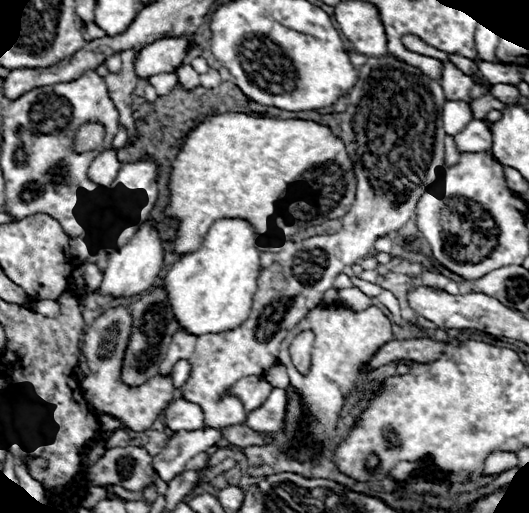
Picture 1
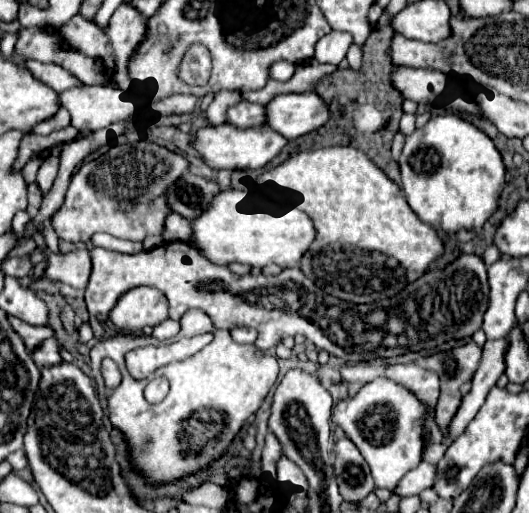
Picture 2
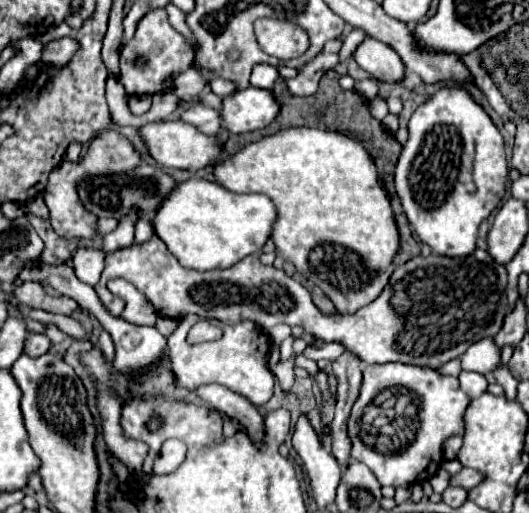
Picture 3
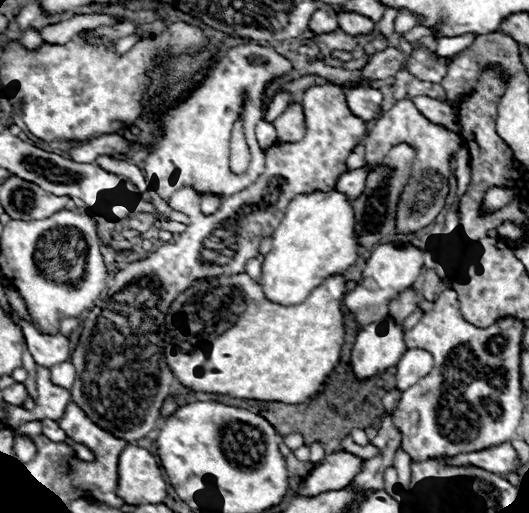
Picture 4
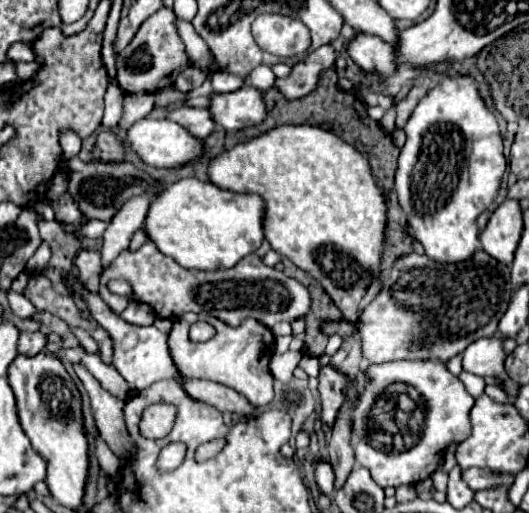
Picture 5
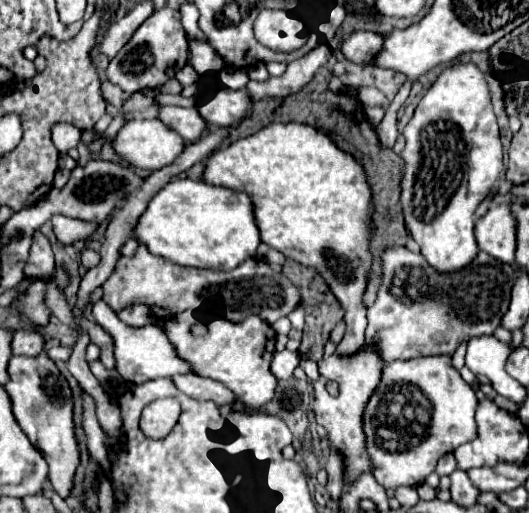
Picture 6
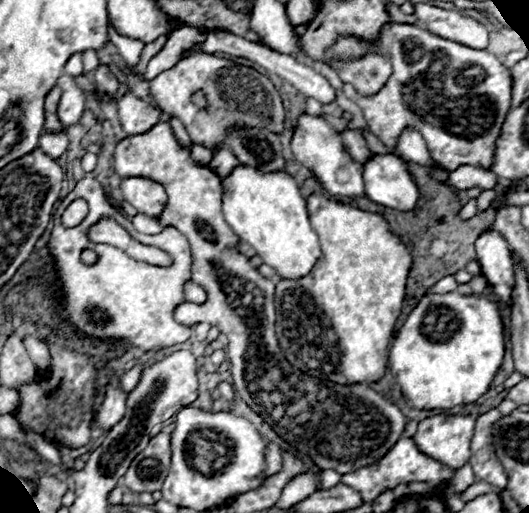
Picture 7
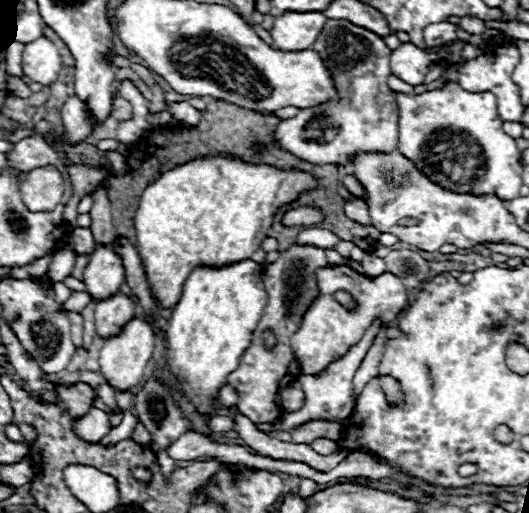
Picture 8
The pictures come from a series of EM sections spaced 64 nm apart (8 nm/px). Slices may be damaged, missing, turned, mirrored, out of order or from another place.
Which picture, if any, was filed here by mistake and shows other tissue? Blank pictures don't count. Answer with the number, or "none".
none

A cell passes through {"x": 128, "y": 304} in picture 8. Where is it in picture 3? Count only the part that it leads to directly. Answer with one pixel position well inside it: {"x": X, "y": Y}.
{"x": 209, "y": 121}

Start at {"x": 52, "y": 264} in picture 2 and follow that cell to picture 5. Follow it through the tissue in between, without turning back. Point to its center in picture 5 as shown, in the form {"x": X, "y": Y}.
{"x": 89, "y": 264}

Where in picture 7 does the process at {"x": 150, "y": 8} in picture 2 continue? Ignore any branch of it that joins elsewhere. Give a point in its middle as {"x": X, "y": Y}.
{"x": 395, "y": 14}

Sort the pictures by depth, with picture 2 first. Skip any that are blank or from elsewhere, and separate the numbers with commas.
2, 7, 4, 1, 3, 5, 6, 8

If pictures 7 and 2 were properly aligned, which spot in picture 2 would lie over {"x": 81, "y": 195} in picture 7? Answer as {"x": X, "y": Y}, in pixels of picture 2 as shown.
{"x": 101, "y": 360}

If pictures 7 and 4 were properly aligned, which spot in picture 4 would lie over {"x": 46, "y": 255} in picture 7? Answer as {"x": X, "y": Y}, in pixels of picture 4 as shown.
{"x": 209, "y": 45}

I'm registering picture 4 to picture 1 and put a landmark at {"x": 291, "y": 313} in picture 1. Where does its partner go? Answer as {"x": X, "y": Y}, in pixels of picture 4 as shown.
{"x": 245, "y": 197}

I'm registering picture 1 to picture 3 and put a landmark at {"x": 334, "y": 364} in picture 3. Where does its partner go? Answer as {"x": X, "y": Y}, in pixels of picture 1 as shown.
{"x": 392, "y": 248}

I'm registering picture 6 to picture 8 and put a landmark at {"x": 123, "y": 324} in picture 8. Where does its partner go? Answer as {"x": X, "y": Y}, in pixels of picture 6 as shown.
{"x": 166, "y": 135}

